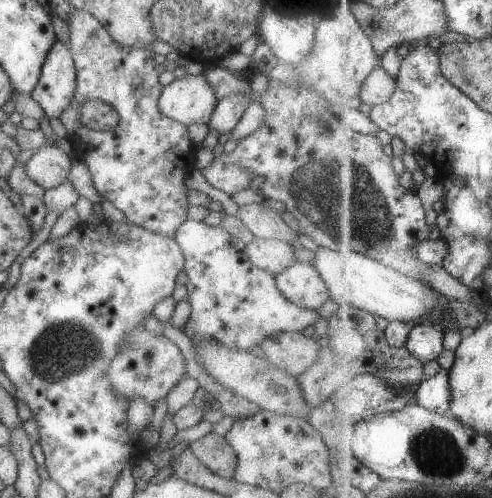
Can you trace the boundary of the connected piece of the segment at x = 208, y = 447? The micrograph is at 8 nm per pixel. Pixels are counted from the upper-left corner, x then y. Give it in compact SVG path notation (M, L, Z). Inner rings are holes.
M209 432L191 441L188 447L212 473L223 479L233 478L237 457L224 436Z

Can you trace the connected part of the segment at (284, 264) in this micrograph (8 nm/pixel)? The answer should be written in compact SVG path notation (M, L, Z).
M254 237L250 243L246 244L245 252L246 258L257 268L276 275L296 261L293 255L294 249L285 241Z

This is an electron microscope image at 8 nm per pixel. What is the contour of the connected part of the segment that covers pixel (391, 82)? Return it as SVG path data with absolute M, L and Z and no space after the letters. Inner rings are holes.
M377 67L365 81L357 98L357 104L370 109L387 102L397 90L397 77L391 76L385 68Z

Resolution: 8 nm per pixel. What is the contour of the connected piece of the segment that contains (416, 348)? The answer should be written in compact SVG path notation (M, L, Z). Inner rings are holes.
M417 324L410 332L406 347L421 362L431 362L437 360L443 350L443 338L445 332L435 325Z

